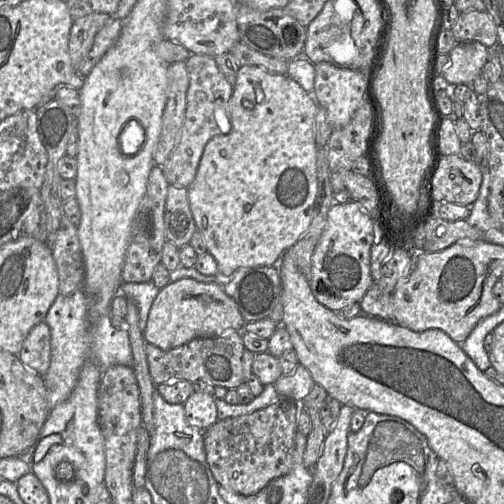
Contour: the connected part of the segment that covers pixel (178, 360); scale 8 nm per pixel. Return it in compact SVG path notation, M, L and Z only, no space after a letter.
M228 332L217 337L195 338L168 351L146 343L145 353L152 381L157 386L177 380L186 380L191 383L203 380L213 386L237 389L244 383L242 356L245 347L242 332Z

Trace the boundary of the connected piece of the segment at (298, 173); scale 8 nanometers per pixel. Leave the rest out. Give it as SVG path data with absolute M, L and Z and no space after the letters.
M241 66L237 72L229 112L232 129L226 135L213 137L205 146L194 181L188 187L188 201L197 230L202 234L207 251L214 257L218 275L222 279L233 276L240 268L278 266L283 254L289 250L308 230L313 216L318 190L317 146L315 139L315 116L318 104L312 94L307 93L288 75L271 74L258 66Z

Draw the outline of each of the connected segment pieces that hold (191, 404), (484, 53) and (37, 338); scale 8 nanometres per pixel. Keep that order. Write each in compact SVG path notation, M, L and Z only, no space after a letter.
M193 392L184 403L189 425L205 431L218 421L215 397L205 392Z
M477 41L456 43L442 76L451 85L472 85L488 59L488 47Z
M44 321L31 329L18 356L27 368L40 376L47 372L51 360L51 335Z

